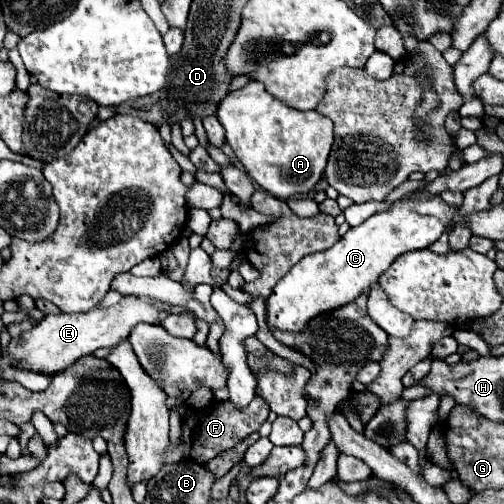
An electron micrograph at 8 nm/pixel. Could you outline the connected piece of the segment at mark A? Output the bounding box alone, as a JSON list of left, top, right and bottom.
[217,81,333,199]

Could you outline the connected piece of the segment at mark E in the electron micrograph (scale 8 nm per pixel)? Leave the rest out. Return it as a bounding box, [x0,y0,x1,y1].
[1,295,159,375]

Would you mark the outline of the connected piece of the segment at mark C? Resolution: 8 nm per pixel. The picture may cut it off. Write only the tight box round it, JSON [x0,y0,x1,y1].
[267,189,459,331]

